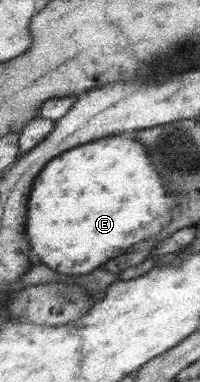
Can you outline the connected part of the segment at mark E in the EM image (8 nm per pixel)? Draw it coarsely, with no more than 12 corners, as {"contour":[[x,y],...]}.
{"contour":[[132,133],[52,158],[24,238],[90,273],[168,225],[176,199]]}

